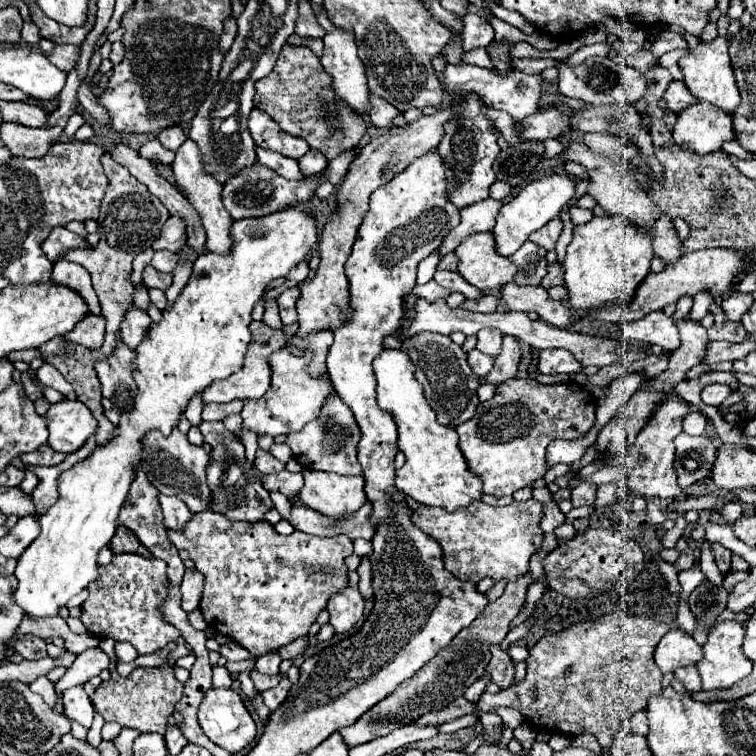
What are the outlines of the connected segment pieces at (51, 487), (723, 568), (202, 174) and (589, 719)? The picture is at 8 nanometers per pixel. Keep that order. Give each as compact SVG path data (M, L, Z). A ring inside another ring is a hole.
M68 455L64 459L64 465L60 463L54 467L36 467L36 465L28 467L38 477L38 485L32 491L32 501L34 501L38 513L46 513L52 507L52 503L58 501L58 477L62 471L70 469L76 463L78 463L78 459L74 455Z
M710 543L710 549L712 549L712 555L714 555L714 563L718 565L720 573L726 575L730 571L730 553L726 547L722 547L720 543Z
M186 139L182 143L182 147L176 151L176 159L172 163L172 171L176 177L176 187L180 187L182 195L190 201L190 205L198 211L202 225L206 229L206 249L214 251L214 253L226 253L230 249L230 227L232 227L232 219L228 215L228 211L222 205L220 193L222 193L222 185L218 181L214 181L214 175L206 173L204 163L202 163L202 153L198 151L198 145L192 139Z
M626 611L604 615L596 621L586 621L564 629L562 633L542 637L526 659L526 677L496 695L484 693L480 701L470 703L464 697L450 701L440 711L428 711L418 717L414 725L442 724L460 719L462 715L476 715L480 711L494 713L496 707L512 707L522 713L526 723L536 731L556 735L590 733L598 739L602 749L608 749L616 733L630 731L630 717L642 711L650 695L662 693L662 675L654 665L654 649L670 627L644 617L632 617Z

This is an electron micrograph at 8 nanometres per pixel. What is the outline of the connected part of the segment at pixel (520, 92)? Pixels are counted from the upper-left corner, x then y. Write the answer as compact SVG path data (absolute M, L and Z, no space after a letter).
M446 65L446 73L444 73L444 83L446 83L446 91L476 91L478 95L484 97L486 103L490 103L494 109L506 111L508 115L512 115L512 119L516 123L520 123L520 119L534 115L536 111L540 111L540 99L542 99L542 75L528 75L522 71L508 71L506 75L498 75L498 71L494 69L484 69L484 67L476 67L476 65Z

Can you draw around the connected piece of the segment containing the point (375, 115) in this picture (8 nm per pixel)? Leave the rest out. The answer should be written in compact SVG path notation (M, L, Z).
M370 95L370 103L372 103L370 123L372 123L376 129L380 129L380 131L388 131L390 127L394 127L394 119L402 115L396 107L392 107L390 103L386 103L386 101L380 99L380 97Z

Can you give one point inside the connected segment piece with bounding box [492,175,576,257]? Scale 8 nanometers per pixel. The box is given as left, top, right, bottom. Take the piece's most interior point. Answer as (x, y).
(543, 199)

